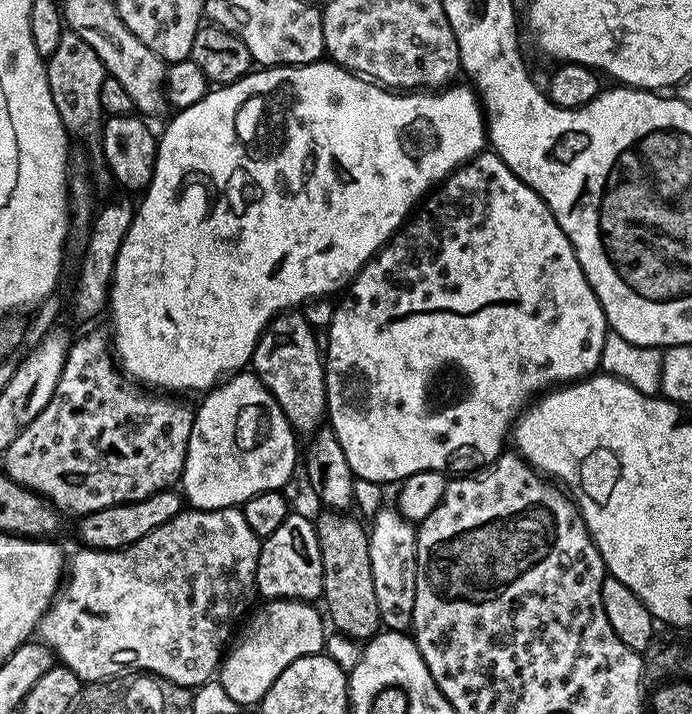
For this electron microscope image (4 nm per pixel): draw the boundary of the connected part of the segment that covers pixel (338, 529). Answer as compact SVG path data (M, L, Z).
M324 510L321 511L322 514L320 517L315 517L314 523L316 525L316 537L318 538L318 546L320 547L320 553L322 554L322 604L325 604L328 607L328 612L326 610L327 619L330 621L332 619L331 627L337 632L346 634L351 640L359 640L361 642L367 642L376 635L377 632L381 631L382 625L380 623L380 615L378 614L378 597L374 595L374 577L370 570L370 546L368 545L368 534L369 529L364 528L355 520L354 517L350 516L347 511L331 511Z

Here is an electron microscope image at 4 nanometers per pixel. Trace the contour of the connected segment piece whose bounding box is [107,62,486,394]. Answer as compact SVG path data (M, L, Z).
M317 62L314 64L297 64L295 66L264 66L259 70L253 70L243 76L238 82L213 87L202 98L202 102L194 102L194 106L186 106L175 113L176 117L169 122L158 136L156 146L156 165L152 171L152 181L149 182L146 191L143 193L144 201L138 204L132 217L132 225L122 242L122 250L118 250L118 262L114 262L114 274L112 275L112 287L108 290L107 311L112 312L112 332L110 331L110 343L114 349L115 359L125 376L131 378L137 385L148 390L159 390L164 394L184 394L180 392L207 393L216 387L225 378L233 375L237 370L243 369L252 363L252 351L260 341L260 336L265 328L276 319L277 316L289 311L299 309L309 302L321 298L331 297L331 292L347 289L352 283L353 276L357 276L362 266L384 247L402 225L413 215L414 209L429 195L451 172L473 160L486 148L486 117L480 103L480 97L476 95L471 87L456 88L449 86L439 90L389 90L375 82L369 82L365 77L356 75L355 72L348 72L345 68L339 68L331 62Z

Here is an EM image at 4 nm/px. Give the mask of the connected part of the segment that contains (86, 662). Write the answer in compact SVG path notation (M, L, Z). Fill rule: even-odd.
M239 507L215 508L204 510L203 508L192 508L178 513L166 526L158 526L158 530L150 530L146 538L138 538L125 548L85 548L81 547L80 552L71 553L70 563L66 568L66 579L56 594L55 600L50 607L44 611L38 627L39 639L52 651L53 657L63 667L68 668L78 677L81 682L93 680L110 680L113 676L123 676L129 670L151 672L154 676L161 676L170 682L182 685L183 688L195 689L197 686L206 683L217 675L222 661L229 647L228 639L236 628L236 623L245 619L248 607L252 604L252 596L257 595L256 591L256 567L258 566L258 554L260 553L261 537L250 530L246 523L243 511Z

